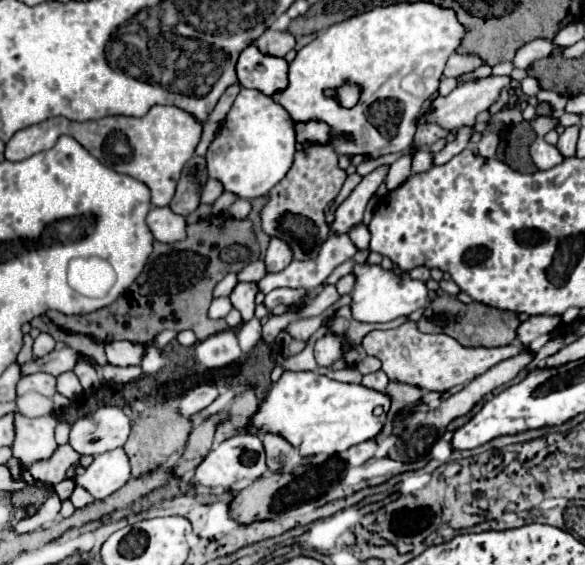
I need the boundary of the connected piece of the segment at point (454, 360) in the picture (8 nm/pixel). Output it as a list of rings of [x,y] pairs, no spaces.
[[[406,322],[394,330],[374,330],[364,340],[362,346],[366,354],[376,356],[382,360],[382,370],[388,374],[390,380],[408,382],[420,386],[424,390],[448,390],[458,384],[466,384],[476,376],[484,374],[494,364],[514,356],[516,352],[524,350],[516,346],[502,346],[502,348],[464,348],[454,338],[446,334],[422,334],[418,332],[414,322]]]

